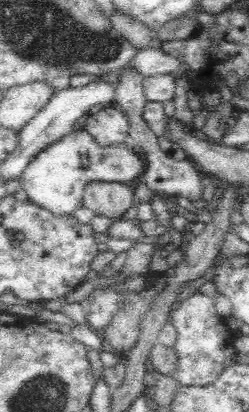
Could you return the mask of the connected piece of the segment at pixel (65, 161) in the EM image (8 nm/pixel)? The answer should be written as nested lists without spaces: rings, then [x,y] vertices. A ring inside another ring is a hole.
[[[83,126],[80,129],[70,129],[60,139],[50,141],[46,147],[40,149],[21,172],[19,181],[32,204],[54,214],[72,214],[83,206],[83,189],[88,184],[102,181],[105,184],[134,186],[140,182],[144,169],[144,161],[128,140],[102,145]]]

